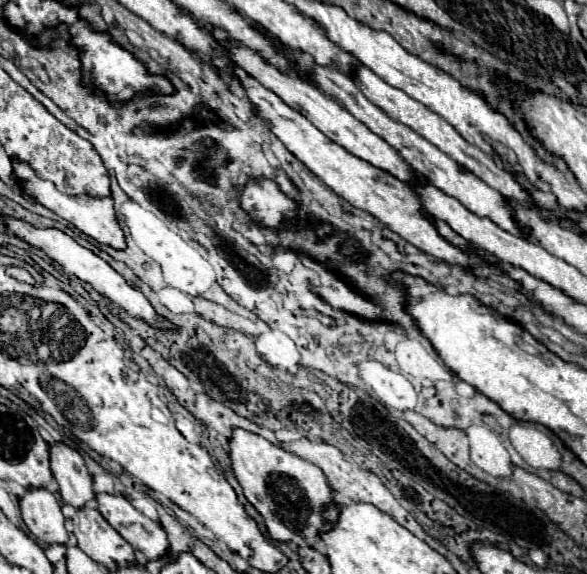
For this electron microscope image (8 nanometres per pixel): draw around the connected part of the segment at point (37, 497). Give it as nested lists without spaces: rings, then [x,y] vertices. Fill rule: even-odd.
[[[27,489],[19,499],[21,517],[27,529],[43,543],[65,545],[69,535],[65,529],[65,517],[57,503],[57,497],[47,489]]]

